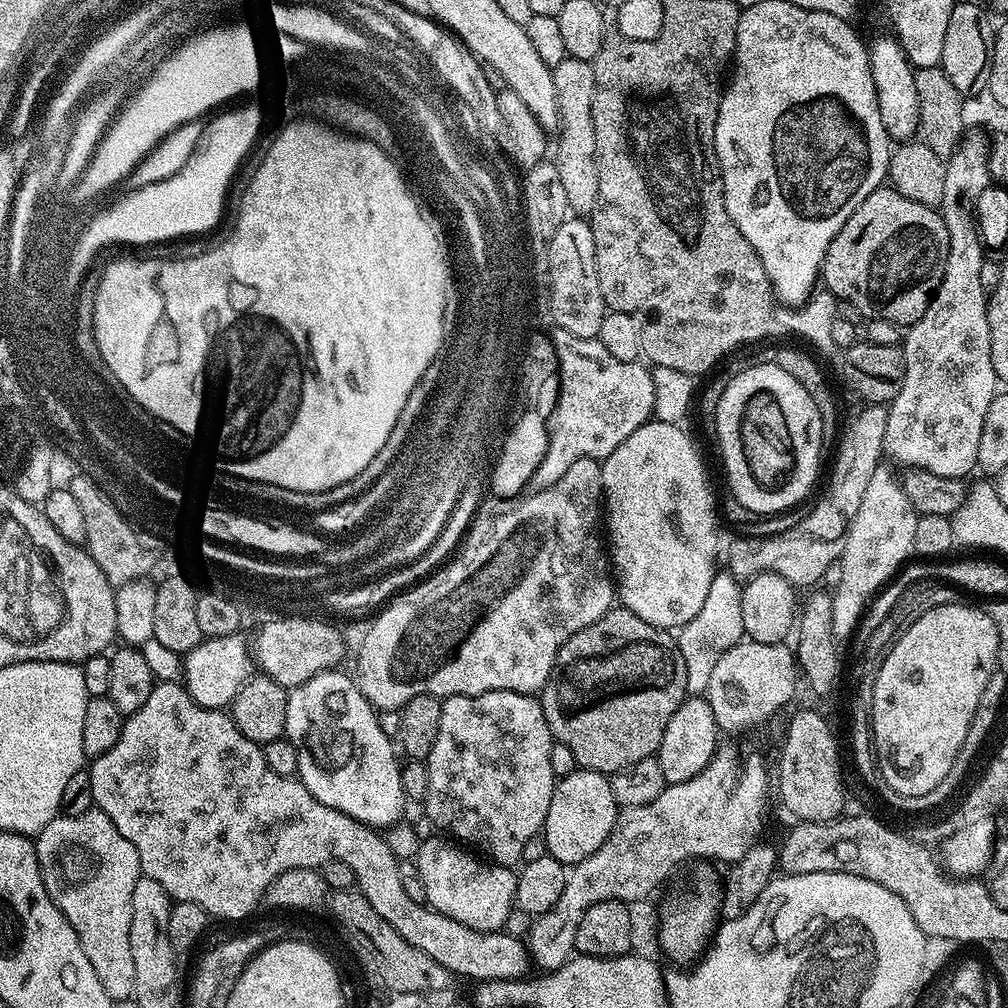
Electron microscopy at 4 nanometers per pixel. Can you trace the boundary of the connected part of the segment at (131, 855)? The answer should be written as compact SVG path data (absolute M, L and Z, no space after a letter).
M93 806L86 814L59 815L35 837L38 866L46 894L74 926L98 982L113 1002L134 993L134 954L130 954L130 918L134 886L141 878L138 850L118 834L118 826Z

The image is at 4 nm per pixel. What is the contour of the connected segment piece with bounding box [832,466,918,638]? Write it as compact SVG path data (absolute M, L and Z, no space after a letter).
M887 466L876 468L874 478L866 485L866 495L858 505L858 514L854 514L848 535L844 537L844 552L838 561L840 581L832 592L833 637L855 633L869 601L909 563L917 517L897 474Z

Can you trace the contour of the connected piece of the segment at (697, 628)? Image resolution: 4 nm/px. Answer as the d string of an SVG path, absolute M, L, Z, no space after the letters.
M718 572L711 580L702 610L695 618L677 631L677 644L686 662L687 690L689 695L703 695L709 686L711 671L717 659L726 650L739 644L745 637L742 626L741 594L743 587L732 575Z

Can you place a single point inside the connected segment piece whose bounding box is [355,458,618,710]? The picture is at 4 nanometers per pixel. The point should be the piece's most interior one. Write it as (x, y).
(495, 616)

